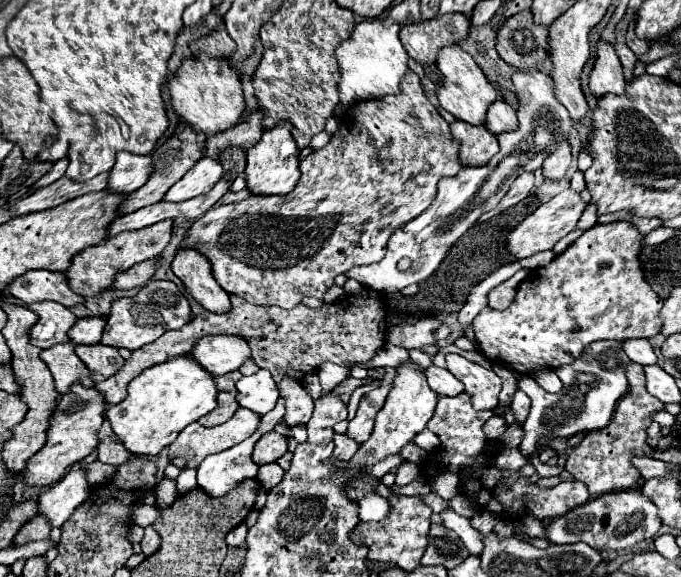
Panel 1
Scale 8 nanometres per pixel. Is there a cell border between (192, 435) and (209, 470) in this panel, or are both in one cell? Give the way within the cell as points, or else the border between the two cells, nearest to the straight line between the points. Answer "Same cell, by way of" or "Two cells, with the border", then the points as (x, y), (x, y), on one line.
Two cells, with the border (197, 469), (199, 469), (201, 462), (207, 456), (231, 449), (233, 446), (249, 438), (259, 427), (262, 417)

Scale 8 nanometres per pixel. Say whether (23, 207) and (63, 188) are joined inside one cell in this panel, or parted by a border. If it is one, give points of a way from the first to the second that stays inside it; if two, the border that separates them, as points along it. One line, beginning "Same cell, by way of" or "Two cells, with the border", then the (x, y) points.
Same cell, by way of (34, 200)

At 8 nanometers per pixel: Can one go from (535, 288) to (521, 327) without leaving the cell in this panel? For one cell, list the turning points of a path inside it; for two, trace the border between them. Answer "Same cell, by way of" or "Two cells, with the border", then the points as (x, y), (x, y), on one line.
Same cell, by way of (534, 331), (524, 329)

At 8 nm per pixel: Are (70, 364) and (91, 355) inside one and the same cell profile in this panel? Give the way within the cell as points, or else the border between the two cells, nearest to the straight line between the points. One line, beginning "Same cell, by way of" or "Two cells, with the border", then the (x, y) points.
Two cells, with the border (74, 345), (75, 354), (89, 369), (94, 385)

